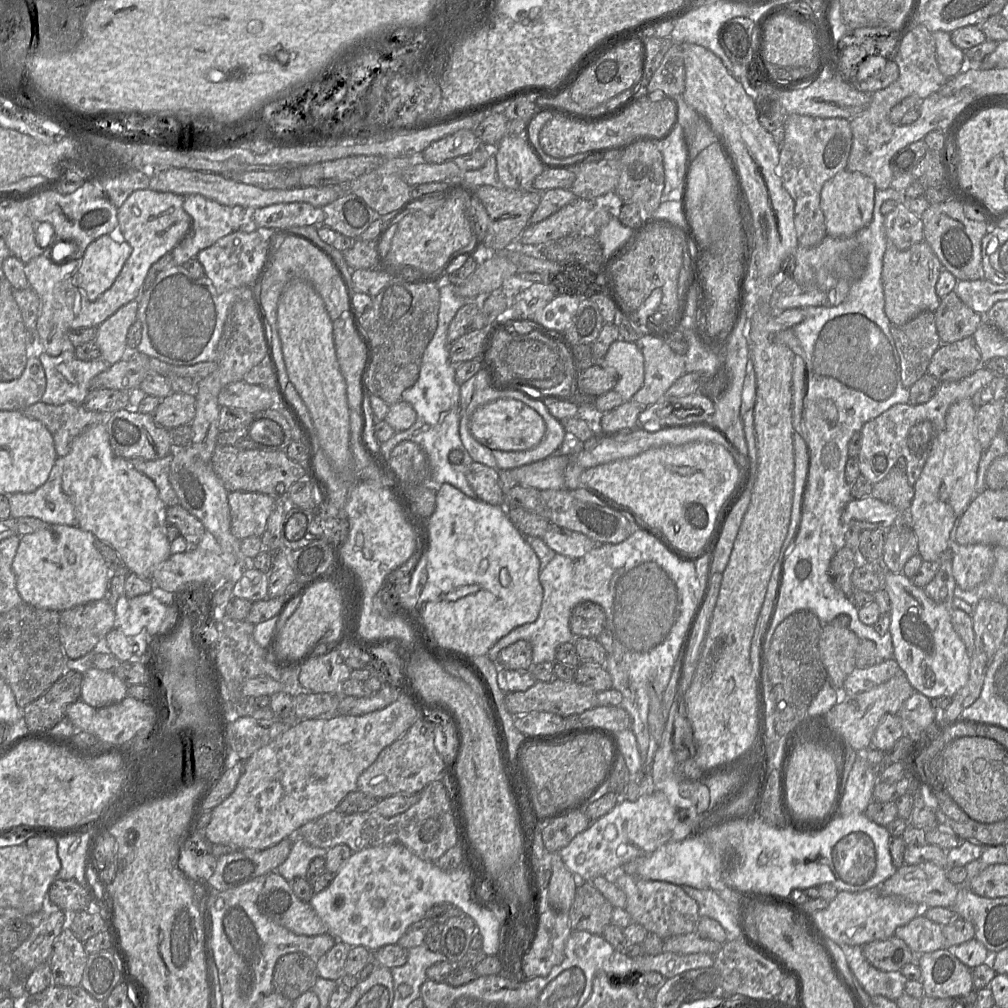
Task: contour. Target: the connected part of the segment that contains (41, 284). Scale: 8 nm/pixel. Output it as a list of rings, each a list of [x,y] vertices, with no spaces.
[[[151,189],[134,191],[118,208],[118,225],[125,241],[116,242],[106,234],[93,241],[80,259],[58,264],[40,255],[25,264],[24,272],[29,285],[40,298],[37,332],[43,352],[50,356],[59,356],[66,350],[70,331],[79,328],[98,328],[118,309],[137,298],[150,267],[166,253],[170,253],[192,226],[192,218],[183,208],[184,200],[184,196],[171,192]]]

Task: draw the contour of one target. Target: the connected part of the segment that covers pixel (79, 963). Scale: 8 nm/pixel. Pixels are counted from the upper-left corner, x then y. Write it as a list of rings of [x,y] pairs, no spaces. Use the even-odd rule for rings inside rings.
[[[68,927],[56,938],[49,958],[54,984],[79,986],[89,954],[82,942]]]

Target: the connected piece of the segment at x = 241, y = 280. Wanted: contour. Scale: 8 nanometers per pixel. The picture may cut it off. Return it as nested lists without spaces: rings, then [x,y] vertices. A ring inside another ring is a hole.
[[[272,230],[236,231],[198,253],[197,259],[204,267],[205,276],[212,281],[218,292],[241,286],[253,286],[257,282],[265,265],[267,242]]]

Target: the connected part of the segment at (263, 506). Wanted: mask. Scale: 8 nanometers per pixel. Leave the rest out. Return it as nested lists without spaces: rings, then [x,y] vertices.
[[[229,492],[231,533],[239,540],[251,536],[261,537],[275,501],[276,498],[259,492]]]

